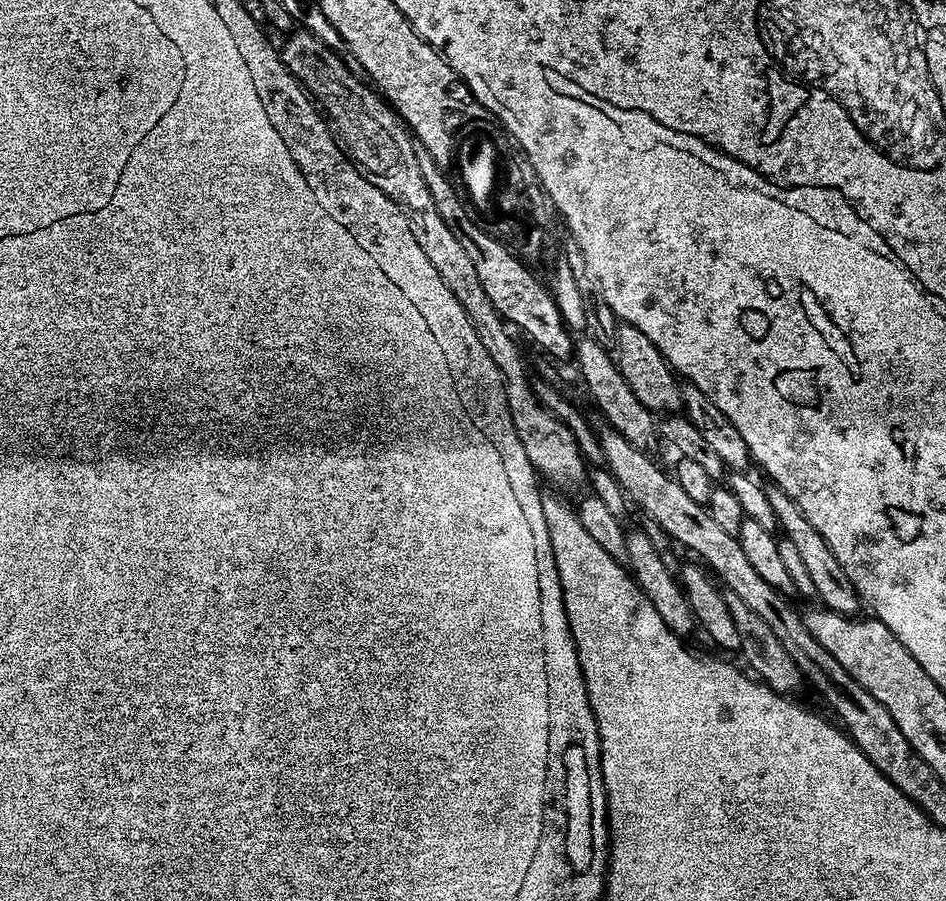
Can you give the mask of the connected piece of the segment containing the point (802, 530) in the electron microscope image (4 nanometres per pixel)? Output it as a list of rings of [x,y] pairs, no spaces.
[[[768,486],[765,487],[764,493],[766,499],[770,501],[770,510],[774,510],[774,518],[779,531],[784,538],[794,542],[799,558],[803,560],[811,582],[817,591],[815,599],[823,607],[831,609],[832,612],[855,617],[859,613],[856,611],[861,611],[862,608],[860,595],[854,590],[854,582],[850,582],[846,570],[842,570],[838,558],[834,558],[834,550],[830,550],[826,538],[822,538],[822,534],[818,534],[818,530],[814,530],[814,525],[806,519],[806,514],[802,514],[802,510],[798,510],[798,502],[794,502],[794,498],[790,498],[790,494],[786,494],[786,490]]]

